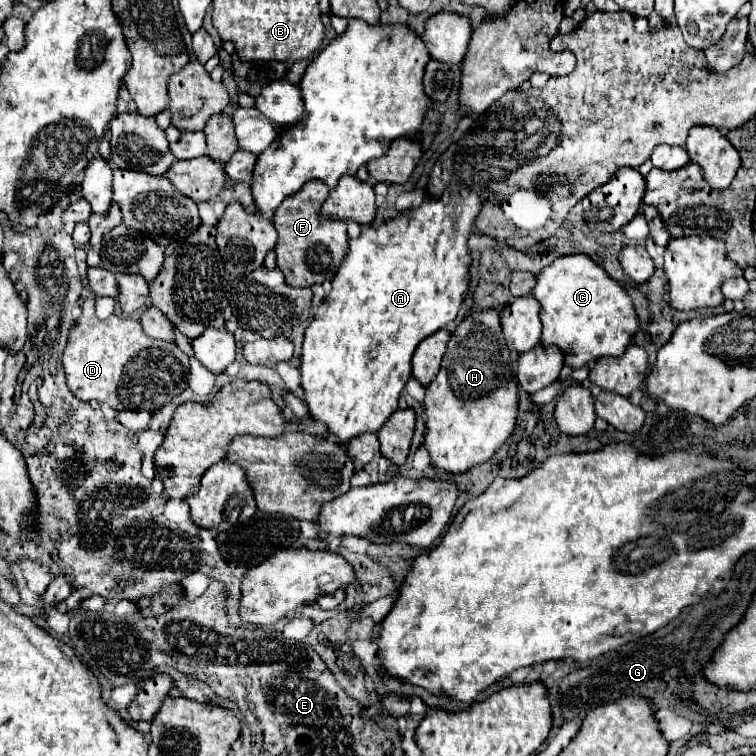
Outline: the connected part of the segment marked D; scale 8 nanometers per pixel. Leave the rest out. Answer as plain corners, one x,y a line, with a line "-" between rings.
90,297
90,299
84,299
84,303
82,303
82,317
76,319
76,325
72,327
72,331
70,331
70,335
68,335
68,345
66,345
64,355
62,355
62,365
64,365
64,371
66,371
66,383
68,383
70,391
72,391
78,399
82,399
82,401
92,401
92,399
96,399
98,403
108,403
108,405
114,407
114,409
132,409
132,411
140,411
140,409
144,409
144,411
156,411
156,409
164,407
170,399
178,397
178,395
188,387
188,377
190,377
188,357
186,357
174,343
150,339
150,337
142,331
142,325
140,325
138,319
122,319
122,317
118,317
118,315
112,315
112,317
108,317
106,321
100,321
100,319
96,317
94,299
92,299
92,297

